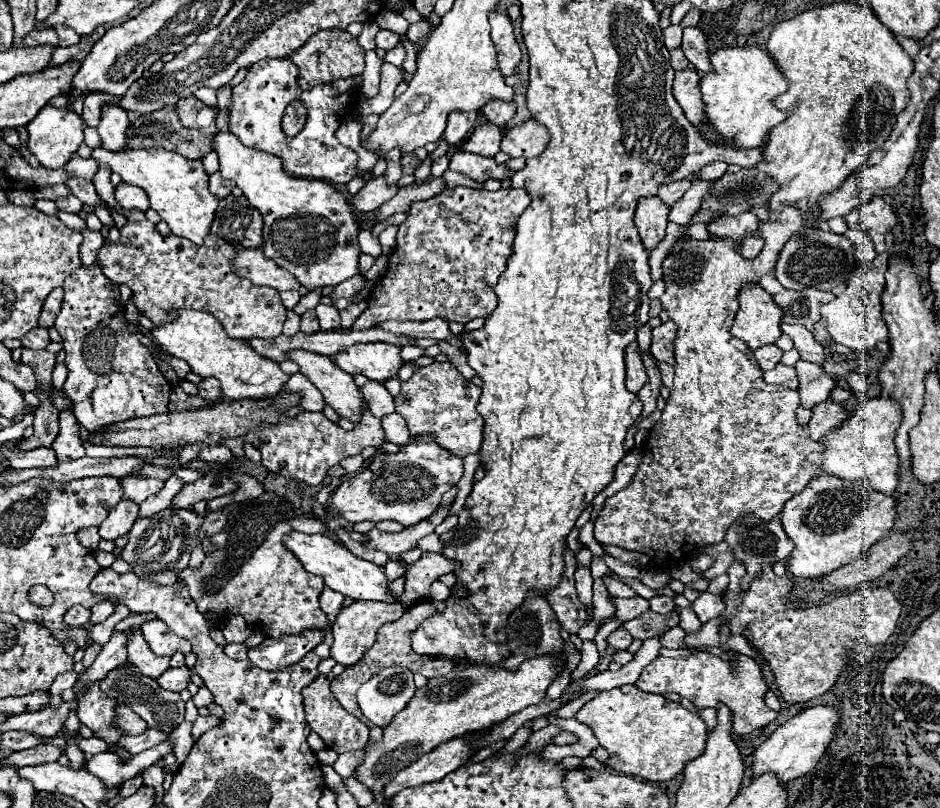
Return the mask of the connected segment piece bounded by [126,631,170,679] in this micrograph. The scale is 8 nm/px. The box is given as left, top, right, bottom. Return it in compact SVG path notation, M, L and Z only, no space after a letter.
M140 631L130 633L126 649L128 649L128 661L132 665L136 665L140 669L140 673L146 675L146 677L156 679L156 677L160 677L170 667L170 663L168 663L170 657L154 655Z

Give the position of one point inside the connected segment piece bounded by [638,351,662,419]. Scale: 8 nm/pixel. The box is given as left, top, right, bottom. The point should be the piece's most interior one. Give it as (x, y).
(650, 391)

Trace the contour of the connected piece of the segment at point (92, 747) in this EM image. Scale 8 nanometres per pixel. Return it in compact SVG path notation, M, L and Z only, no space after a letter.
M78 735L76 741L78 741L78 747L80 747L84 753L94 755L94 753L98 753L98 751L106 751L106 743L100 741L100 739L94 739L94 737L90 737L90 739L82 739L82 737Z

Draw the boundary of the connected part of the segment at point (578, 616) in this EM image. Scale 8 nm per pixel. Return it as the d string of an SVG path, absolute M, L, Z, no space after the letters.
M566 549L564 553L566 553L566 557L564 557L564 561L566 561L564 579L560 581L560 585L554 591L548 593L548 603L554 609L562 629L576 635L578 629L586 621L586 607L580 603L576 589L574 589L574 569L576 569L574 553L570 549Z

